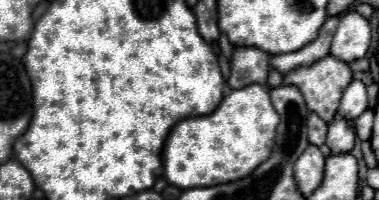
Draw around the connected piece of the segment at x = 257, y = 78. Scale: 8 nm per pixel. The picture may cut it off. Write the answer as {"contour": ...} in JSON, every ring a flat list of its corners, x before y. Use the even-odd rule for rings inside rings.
{"contour":[[236,47,232,57,232,75,228,79,228,85,232,89,246,87,248,83,260,83,266,85,268,77,268,59,270,55,264,51,256,51,254,47]]}

